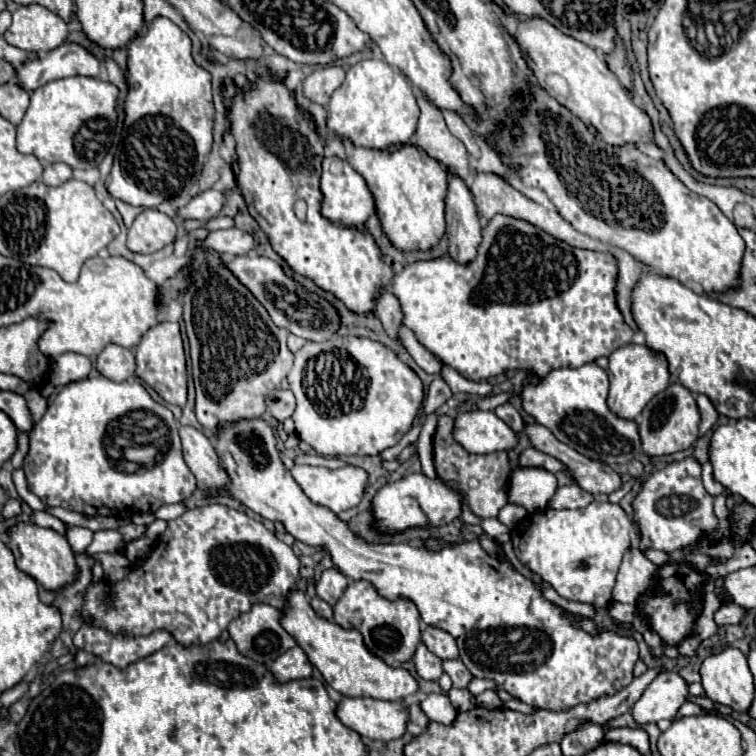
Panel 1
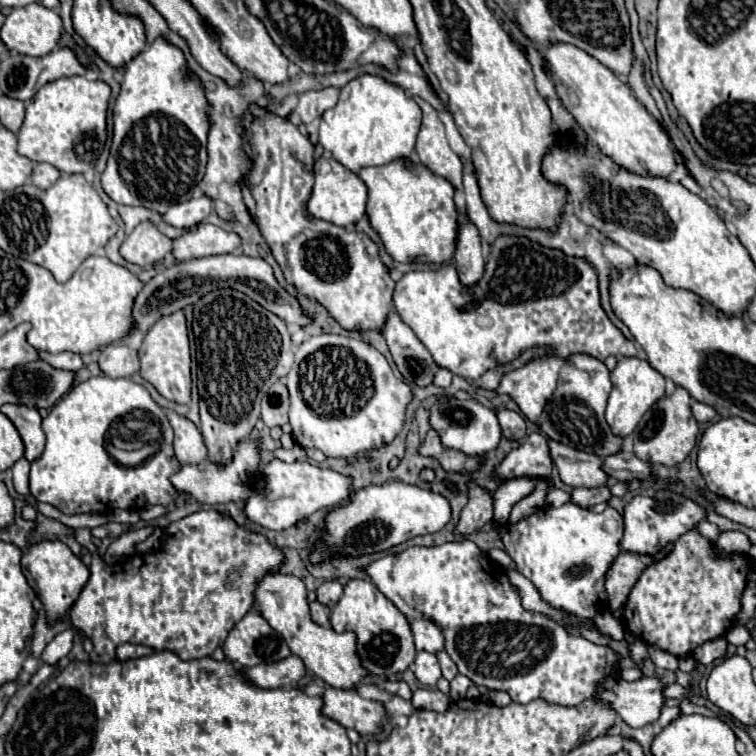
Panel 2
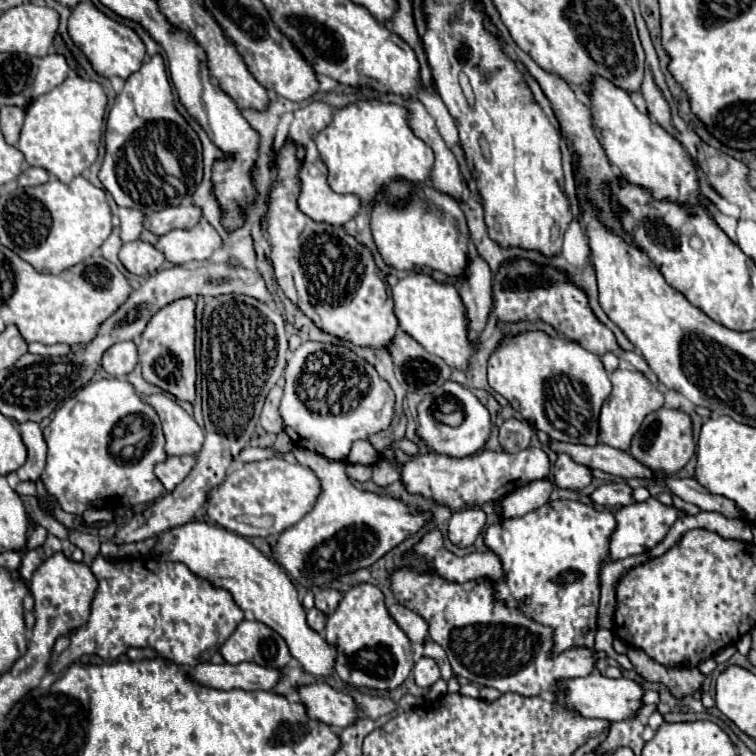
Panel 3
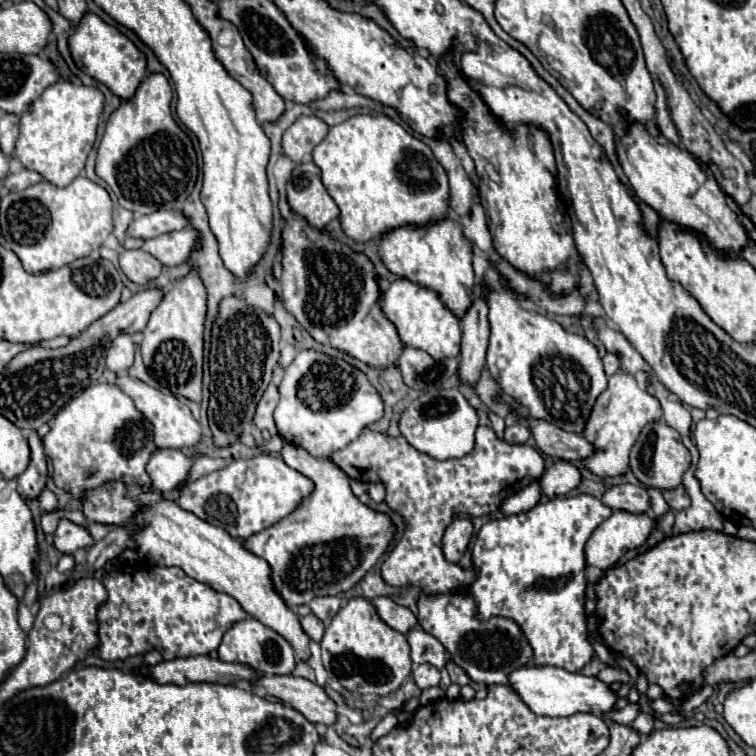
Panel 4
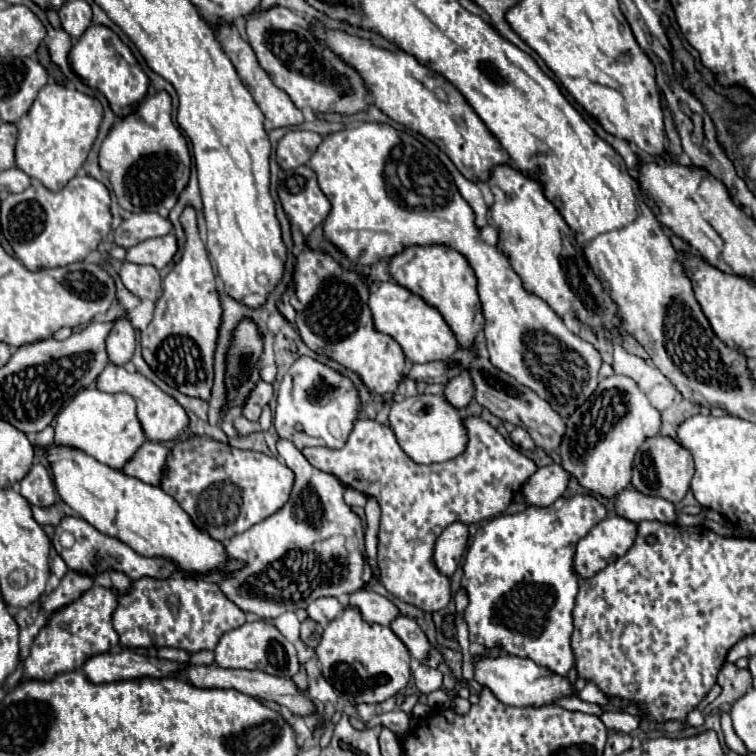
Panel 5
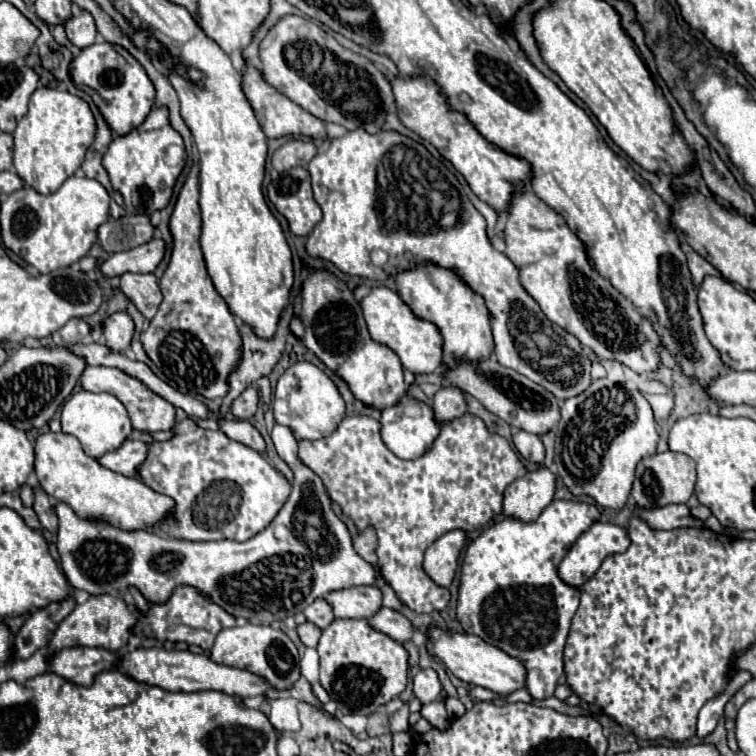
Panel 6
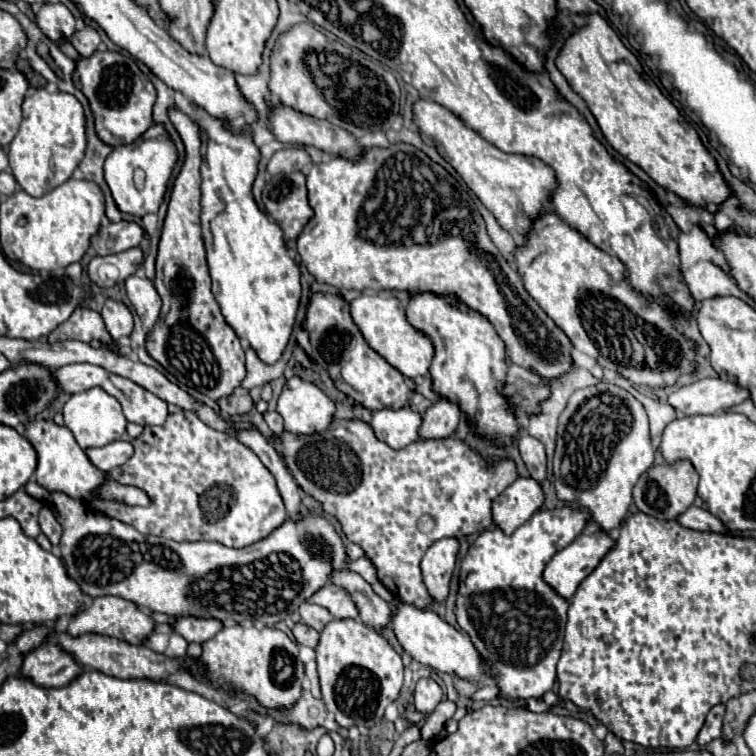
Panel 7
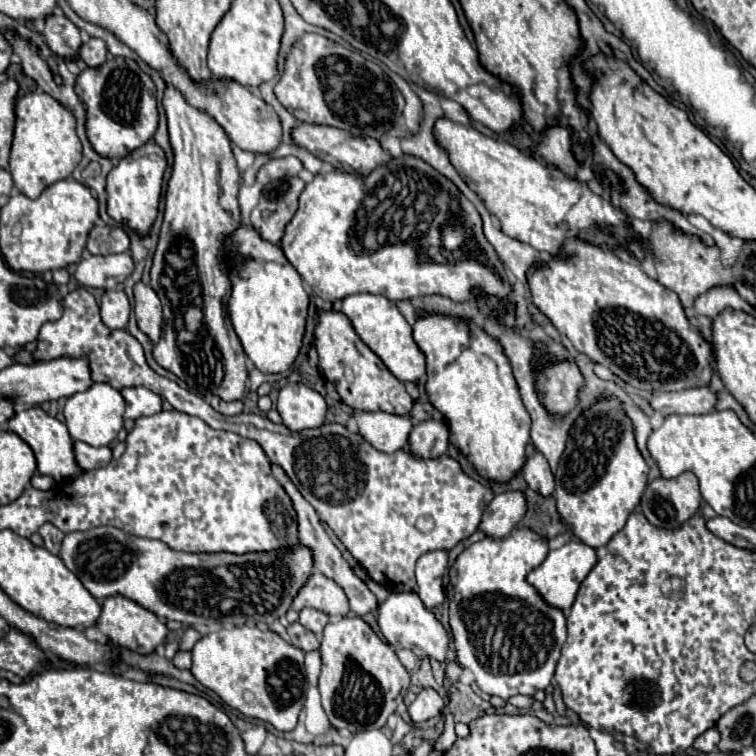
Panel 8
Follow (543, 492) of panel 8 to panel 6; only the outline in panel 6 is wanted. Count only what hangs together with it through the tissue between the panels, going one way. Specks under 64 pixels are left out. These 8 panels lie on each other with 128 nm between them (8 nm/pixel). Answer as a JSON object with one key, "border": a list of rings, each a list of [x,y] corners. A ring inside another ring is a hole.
{"border":[[[520,430],[514,436],[514,446],[528,462],[532,462],[532,464],[542,464],[544,462],[544,444],[542,444],[540,436]]]}

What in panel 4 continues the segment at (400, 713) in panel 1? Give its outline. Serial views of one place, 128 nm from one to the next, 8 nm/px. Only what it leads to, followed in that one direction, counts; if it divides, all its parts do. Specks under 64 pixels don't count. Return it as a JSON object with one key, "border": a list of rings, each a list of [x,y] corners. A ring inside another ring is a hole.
{"border":[[[292,674],[288,676],[258,676],[256,680],[250,680],[250,686],[262,686],[266,688],[268,696],[278,698],[284,704],[290,704],[294,710],[298,710],[306,720],[320,722],[330,726],[336,720],[336,704],[326,696],[324,688],[304,680],[296,678]]]}

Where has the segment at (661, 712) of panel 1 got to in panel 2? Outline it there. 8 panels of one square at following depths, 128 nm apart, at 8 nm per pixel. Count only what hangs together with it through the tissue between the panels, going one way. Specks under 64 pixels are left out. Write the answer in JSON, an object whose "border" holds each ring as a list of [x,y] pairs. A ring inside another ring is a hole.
{"border":[[[606,678],[598,682],[594,698],[602,700],[632,728],[656,722],[664,702],[662,682],[656,678],[640,678],[634,682]]]}

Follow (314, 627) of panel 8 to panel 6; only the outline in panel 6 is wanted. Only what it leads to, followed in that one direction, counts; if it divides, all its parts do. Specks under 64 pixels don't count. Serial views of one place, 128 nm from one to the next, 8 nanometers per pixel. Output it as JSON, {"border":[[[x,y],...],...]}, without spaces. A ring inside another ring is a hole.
{"border":[[[324,598],[314,600],[314,602],[304,610],[304,616],[306,616],[308,622],[316,624],[316,626],[322,628],[322,630],[324,630],[326,626],[330,626],[330,622],[334,620],[332,608],[330,608],[330,604],[328,604]]]}

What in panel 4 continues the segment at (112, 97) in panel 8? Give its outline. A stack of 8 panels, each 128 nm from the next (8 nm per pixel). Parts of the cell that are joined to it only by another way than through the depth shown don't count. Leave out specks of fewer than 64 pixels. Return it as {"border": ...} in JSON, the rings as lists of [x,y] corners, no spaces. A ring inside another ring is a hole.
{"border":[[[86,14],[70,36],[70,52],[74,62],[84,70],[84,74],[106,84],[114,96],[120,100],[130,100],[142,80],[146,78],[146,56],[114,26],[102,22],[96,14]]]}

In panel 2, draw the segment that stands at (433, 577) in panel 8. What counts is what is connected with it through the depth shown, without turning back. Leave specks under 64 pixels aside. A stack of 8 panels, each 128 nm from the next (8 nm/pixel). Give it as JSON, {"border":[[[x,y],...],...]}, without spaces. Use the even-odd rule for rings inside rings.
{"border":[[[472,486],[470,488],[470,500],[468,504],[464,506],[462,514],[460,514],[460,520],[454,528],[454,534],[458,536],[468,536],[476,530],[480,530],[486,522],[492,520],[492,498],[490,494],[486,494],[484,490]]]}

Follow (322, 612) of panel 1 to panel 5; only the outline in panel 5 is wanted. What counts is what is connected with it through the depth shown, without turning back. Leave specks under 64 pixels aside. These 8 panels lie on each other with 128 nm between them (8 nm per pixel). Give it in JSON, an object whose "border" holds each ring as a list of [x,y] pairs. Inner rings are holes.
{"border":[[[308,618],[306,622],[302,622],[300,638],[302,638],[302,642],[304,642],[306,646],[316,648],[316,646],[320,644],[320,640],[322,640],[322,626],[320,626],[318,622],[314,622],[314,620]]]}

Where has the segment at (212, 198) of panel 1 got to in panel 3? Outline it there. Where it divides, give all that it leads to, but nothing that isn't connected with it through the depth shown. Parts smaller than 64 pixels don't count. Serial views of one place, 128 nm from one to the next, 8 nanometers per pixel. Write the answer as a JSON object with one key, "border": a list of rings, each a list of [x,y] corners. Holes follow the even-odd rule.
{"border":[[[176,206],[176,208],[166,208],[166,210],[150,214],[144,220],[144,228],[150,230],[152,234],[156,234],[156,236],[164,236],[166,232],[176,230],[176,228],[194,226],[194,224],[198,224],[200,218],[202,218],[200,208],[196,208],[196,206]]]}

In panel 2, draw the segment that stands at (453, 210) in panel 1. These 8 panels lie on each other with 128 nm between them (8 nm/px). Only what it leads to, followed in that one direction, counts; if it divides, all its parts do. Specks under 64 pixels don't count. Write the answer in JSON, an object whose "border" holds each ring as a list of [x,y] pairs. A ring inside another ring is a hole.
{"border":[[[460,220],[458,228],[458,242],[456,242],[456,254],[454,254],[454,264],[460,276],[460,282],[468,288],[476,286],[478,280],[484,276],[486,262],[482,258],[482,246],[480,246],[480,236],[474,224],[468,220]]]}

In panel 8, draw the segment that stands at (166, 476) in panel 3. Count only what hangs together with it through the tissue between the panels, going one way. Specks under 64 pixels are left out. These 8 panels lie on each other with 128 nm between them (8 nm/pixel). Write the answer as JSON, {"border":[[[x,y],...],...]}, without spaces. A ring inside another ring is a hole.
{"border":[[[74,442],[74,456],[76,456],[76,464],[82,470],[94,470],[106,466],[112,460],[112,450],[108,446],[94,448],[86,442]]]}

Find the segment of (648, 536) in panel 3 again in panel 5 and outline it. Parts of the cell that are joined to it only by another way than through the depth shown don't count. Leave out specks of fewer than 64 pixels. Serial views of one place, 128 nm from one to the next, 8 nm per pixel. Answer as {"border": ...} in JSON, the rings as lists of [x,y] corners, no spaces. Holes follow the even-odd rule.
{"border":[[[610,514],[598,522],[576,546],[574,570],[580,578],[590,578],[606,568],[616,558],[624,556],[634,544],[636,524],[622,520],[618,514]]]}

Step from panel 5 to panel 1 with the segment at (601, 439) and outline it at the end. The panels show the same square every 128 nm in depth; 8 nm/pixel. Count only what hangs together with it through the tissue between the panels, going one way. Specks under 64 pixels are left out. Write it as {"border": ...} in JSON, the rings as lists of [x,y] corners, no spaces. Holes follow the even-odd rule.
{"border":[[[628,344],[610,354],[610,366],[608,366],[608,376],[610,376],[610,394],[608,394],[608,408],[624,420],[634,420],[646,404],[662,390],[668,388],[670,384],[670,374],[666,368],[664,356],[654,356],[646,346],[636,346]]]}

